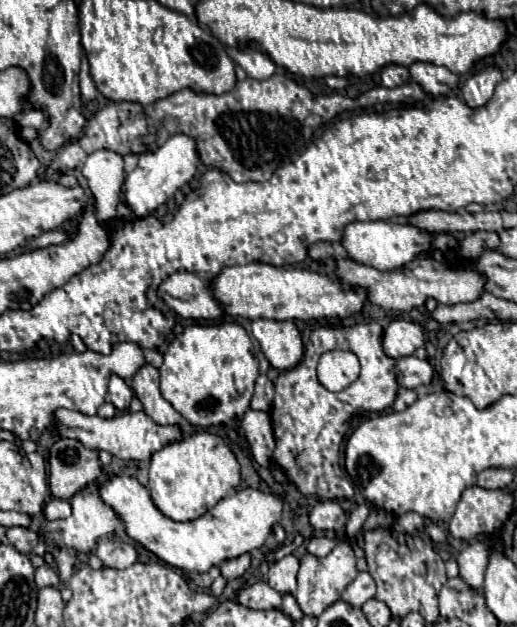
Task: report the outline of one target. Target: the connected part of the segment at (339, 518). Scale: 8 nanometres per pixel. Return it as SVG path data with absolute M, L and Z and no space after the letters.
M320 501L310 513L310 523L314 529L340 531L346 525L346 513L336 501Z

